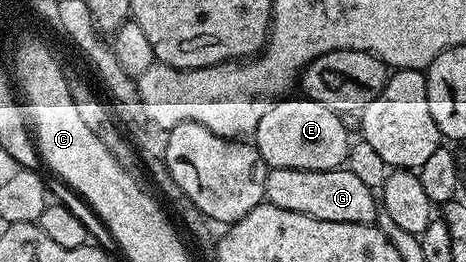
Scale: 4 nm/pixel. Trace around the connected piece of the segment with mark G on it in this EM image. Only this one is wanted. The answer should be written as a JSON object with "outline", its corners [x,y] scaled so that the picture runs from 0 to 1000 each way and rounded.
{"outline":[[[736,634],[730,641],[715,641],[702,656],[689,656],[687,649],[627,649],[624,641],[582,641],[573,653],[571,691],[567,695],[567,725],[571,729],[567,763],[569,775],[584,786],[601,786],[601,802],[635,802],[644,817],[661,817],[670,832],[687,832],[689,840],[702,840],[704,847],[755,847],[758,855],[803,855],[811,836],[811,813],[815,805],[815,763],[803,733],[766,672],[760,656],[749,656],[749,637]]]}

